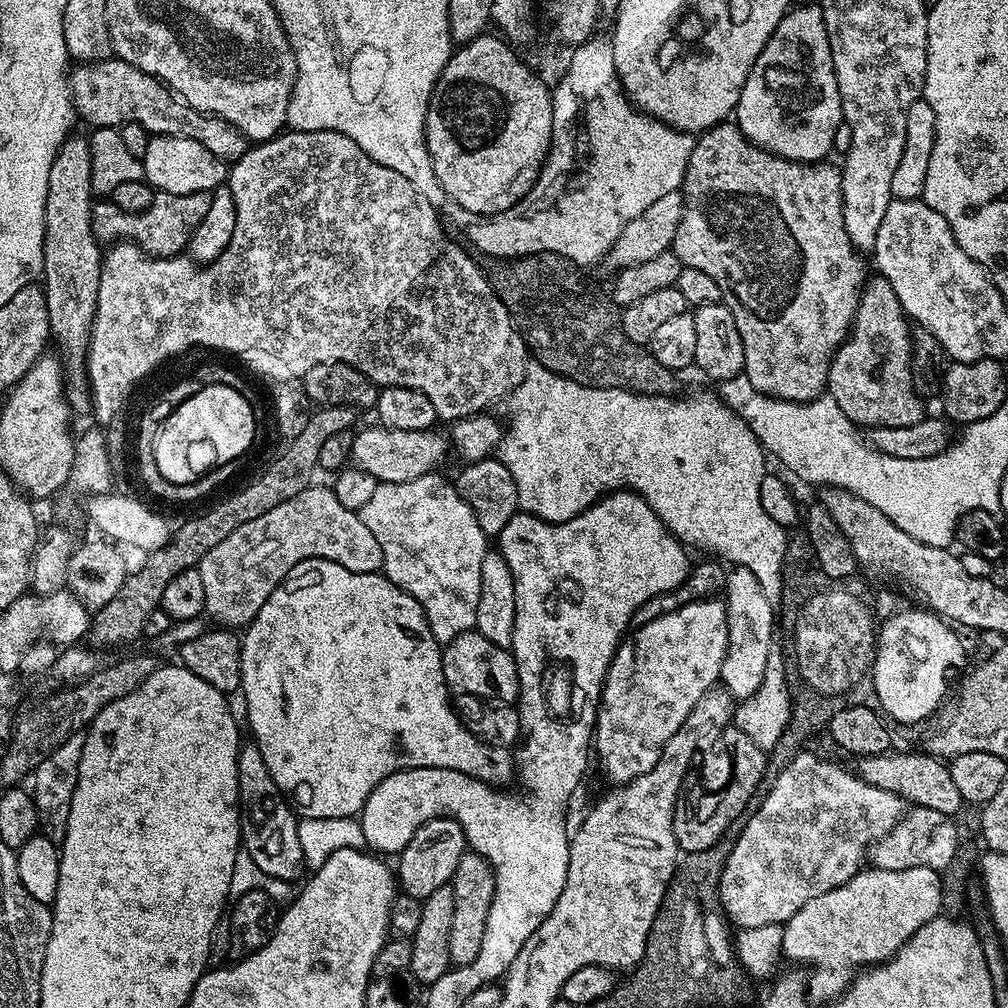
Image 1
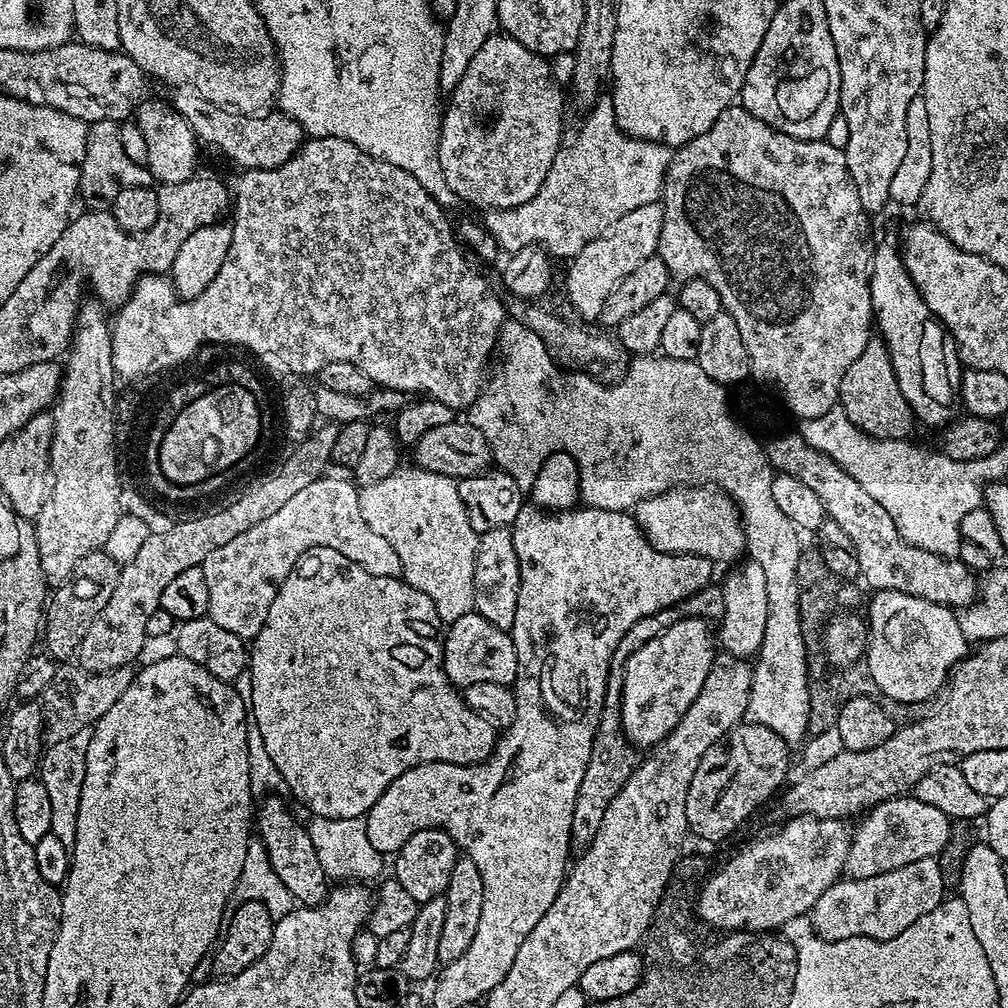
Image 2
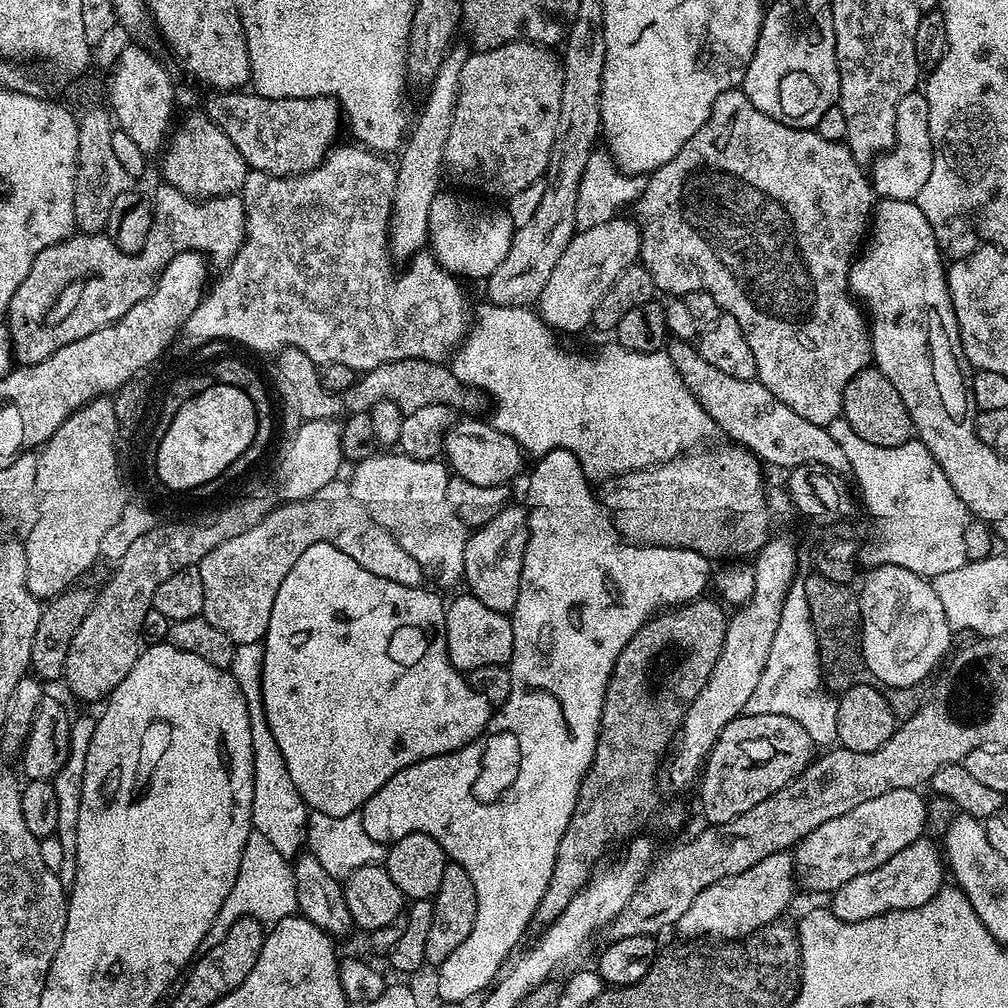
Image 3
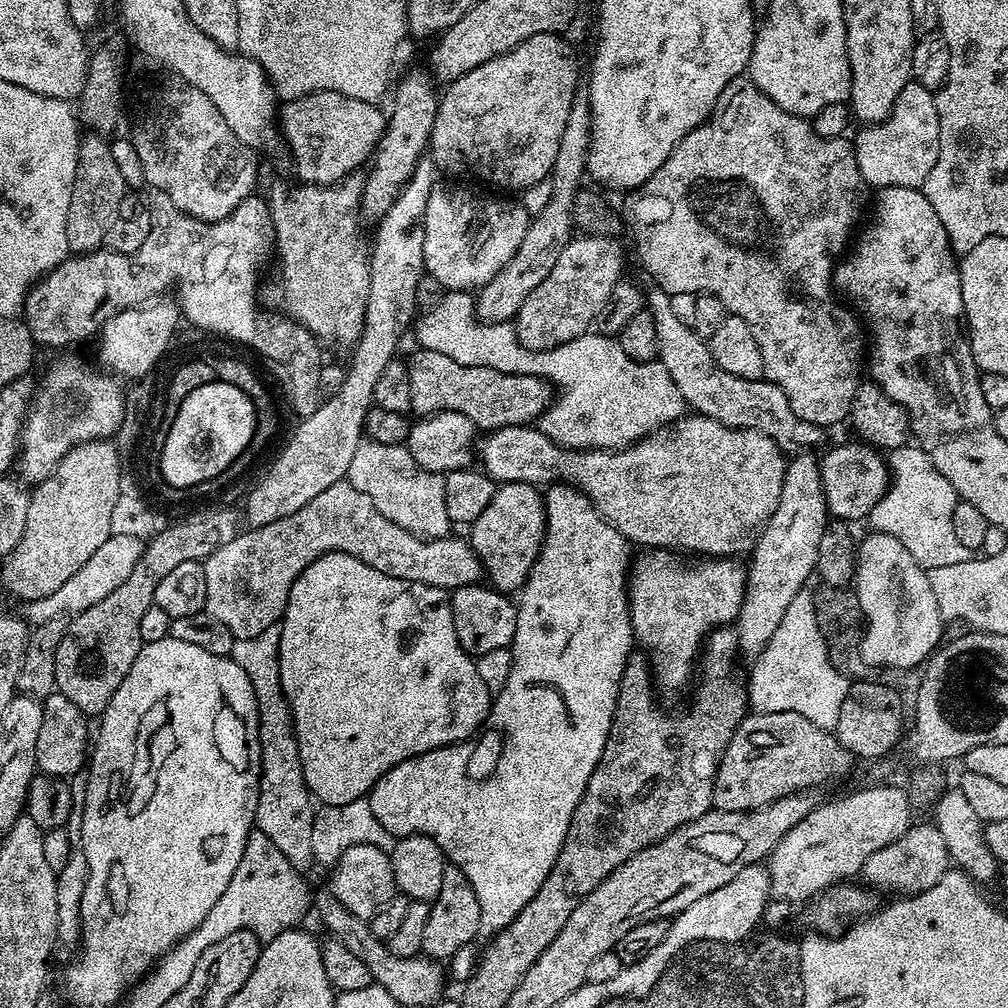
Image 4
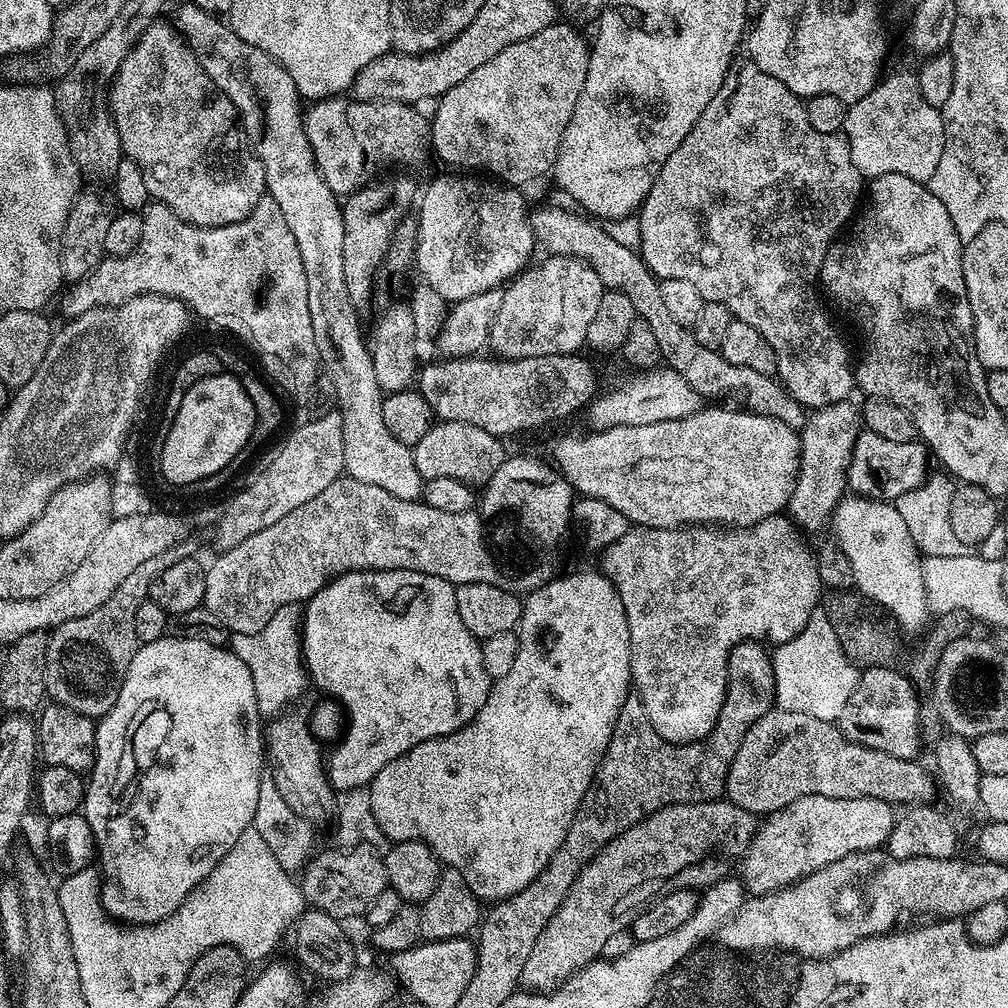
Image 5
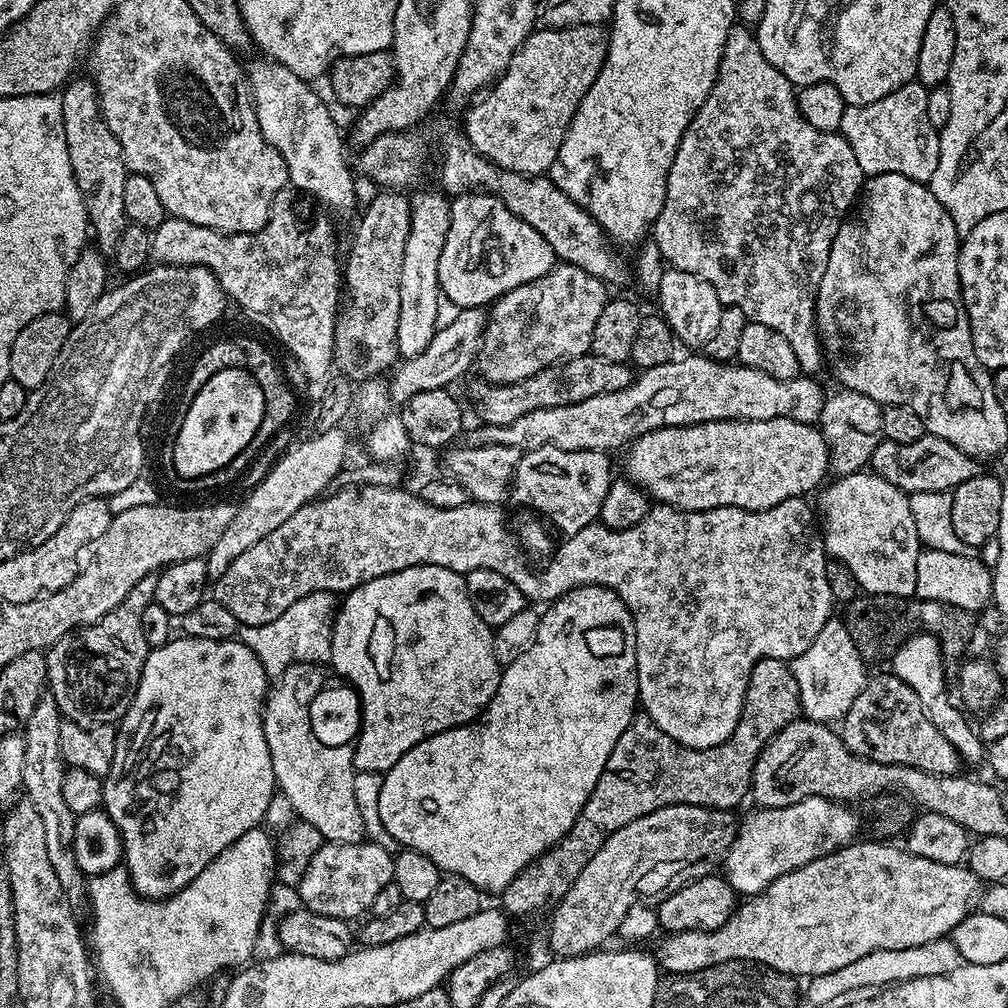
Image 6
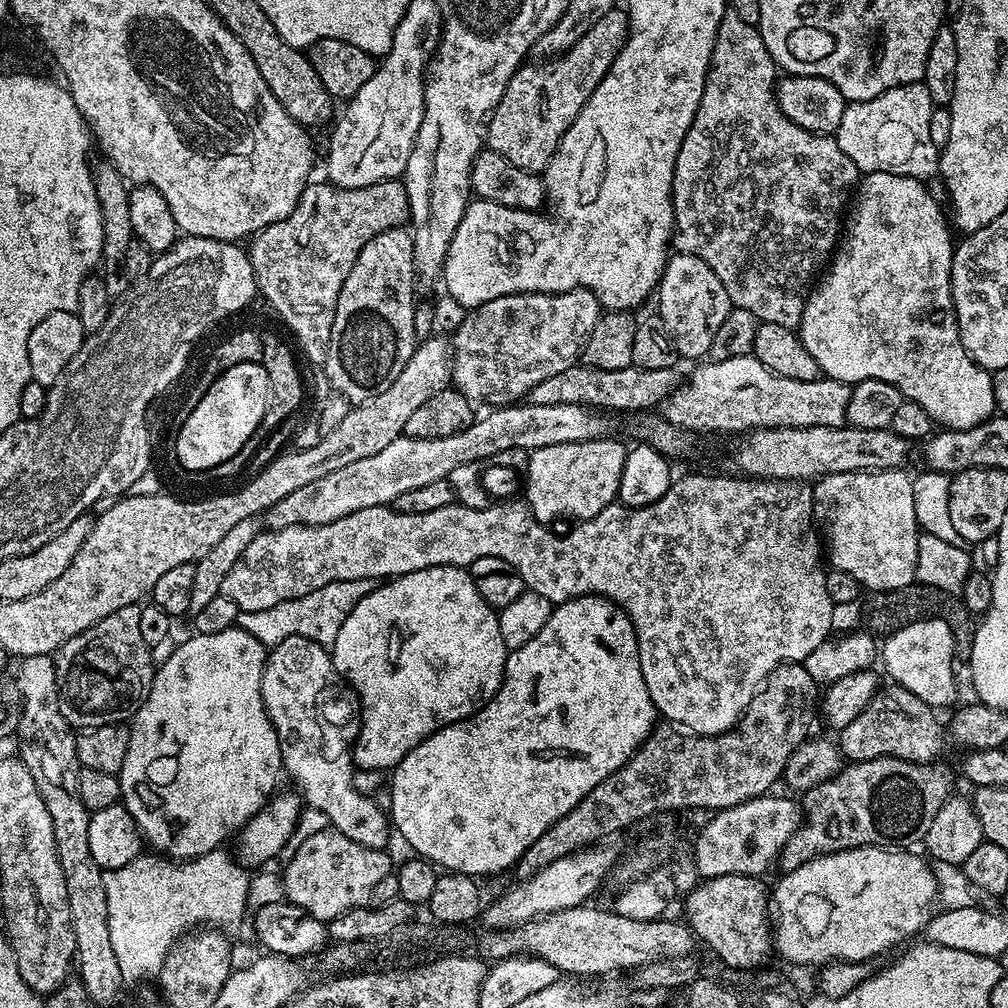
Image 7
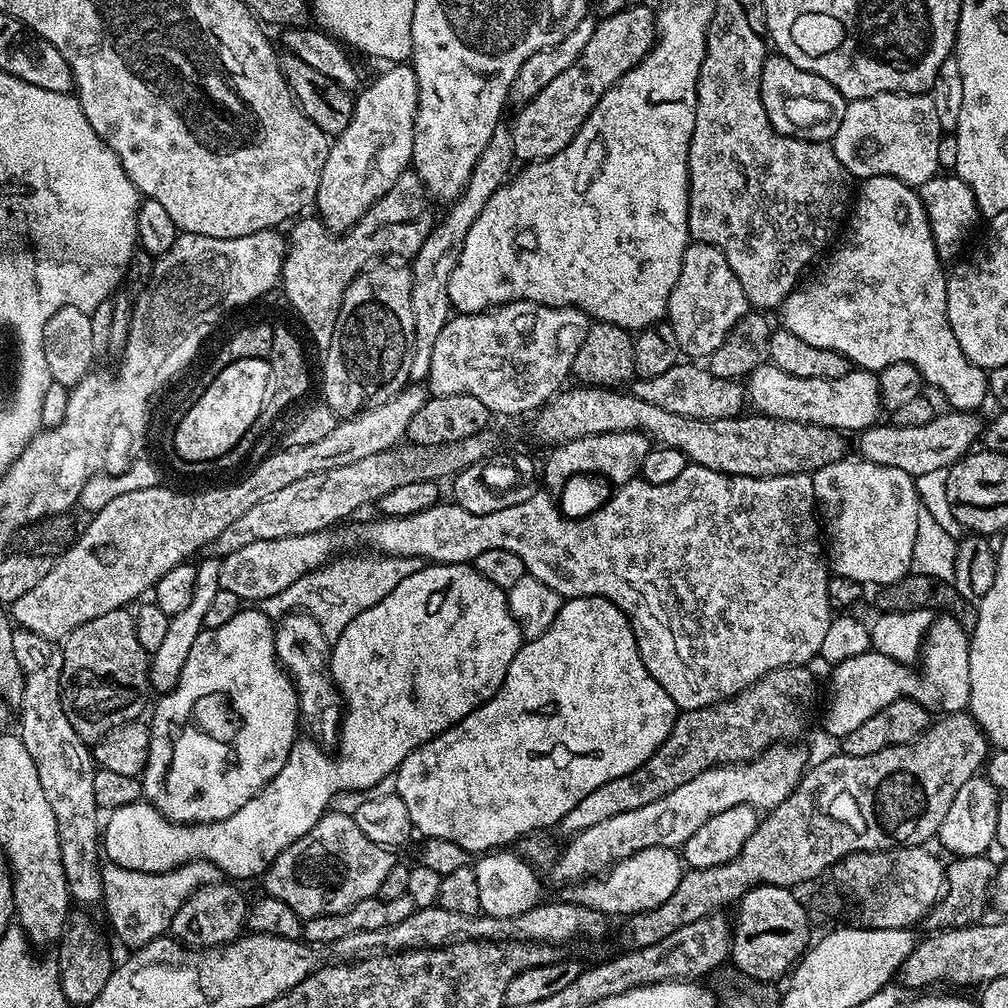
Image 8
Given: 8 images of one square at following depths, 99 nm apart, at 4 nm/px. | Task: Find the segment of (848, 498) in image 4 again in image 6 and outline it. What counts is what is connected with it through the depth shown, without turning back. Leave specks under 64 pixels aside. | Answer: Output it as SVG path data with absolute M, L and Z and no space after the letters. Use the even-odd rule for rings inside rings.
M925 434L918 438L918 442L899 444L881 439L880 445L872 452L870 461L871 471L877 476L886 478L894 486L898 486L903 492L951 492L962 482L974 478L978 474L977 457L958 450L958 446L950 446L937 436Z

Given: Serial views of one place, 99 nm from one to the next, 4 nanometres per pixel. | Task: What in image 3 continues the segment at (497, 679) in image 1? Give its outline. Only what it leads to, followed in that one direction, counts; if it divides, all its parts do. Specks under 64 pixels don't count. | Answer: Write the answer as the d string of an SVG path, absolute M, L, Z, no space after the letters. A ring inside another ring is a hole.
M471 594L456 596L447 601L446 614L446 646L448 657L457 672L470 673L480 666L507 665L514 650L514 630L512 621L505 613L490 610L490 606L478 602Z

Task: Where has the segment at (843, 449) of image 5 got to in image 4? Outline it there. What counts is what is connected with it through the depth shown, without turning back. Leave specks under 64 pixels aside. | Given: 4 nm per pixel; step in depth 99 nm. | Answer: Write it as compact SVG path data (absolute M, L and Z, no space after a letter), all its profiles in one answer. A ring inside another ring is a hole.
M808 450L793 455L784 470L778 506L750 549L752 565L749 563L746 568L748 582L744 601L740 615L734 621L739 651L744 656L755 658L760 655L766 642L774 638L774 630L778 630L778 622L782 622L786 606L790 606L790 602L805 591L804 583L813 579L818 562L818 542L829 522L830 513L824 500L817 457Z

